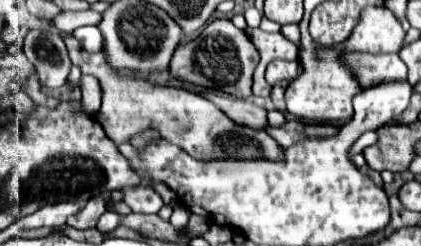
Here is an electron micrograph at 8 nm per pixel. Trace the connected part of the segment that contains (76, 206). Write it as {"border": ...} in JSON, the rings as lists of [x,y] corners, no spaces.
{"border":[[[55,203],[55,205],[45,205],[33,215],[27,215],[21,219],[23,229],[33,229],[33,227],[57,227],[65,225],[65,221],[71,215],[77,215],[83,209],[83,203]]]}

